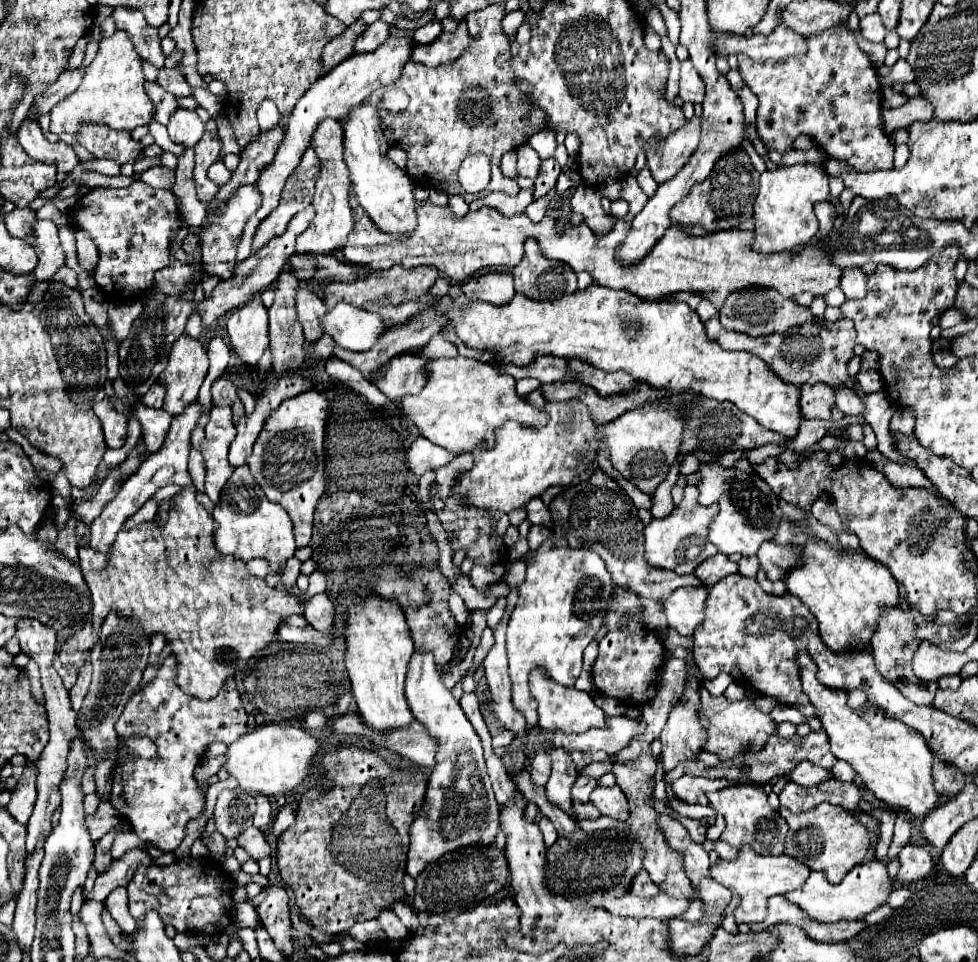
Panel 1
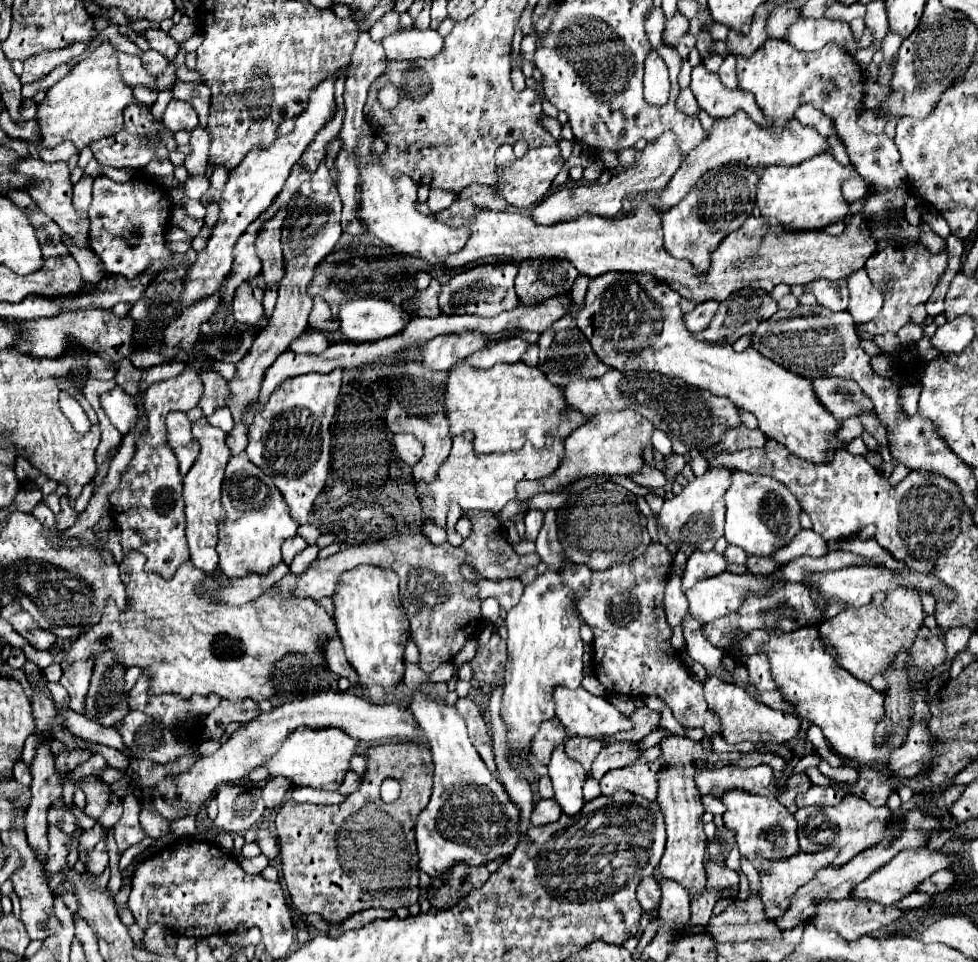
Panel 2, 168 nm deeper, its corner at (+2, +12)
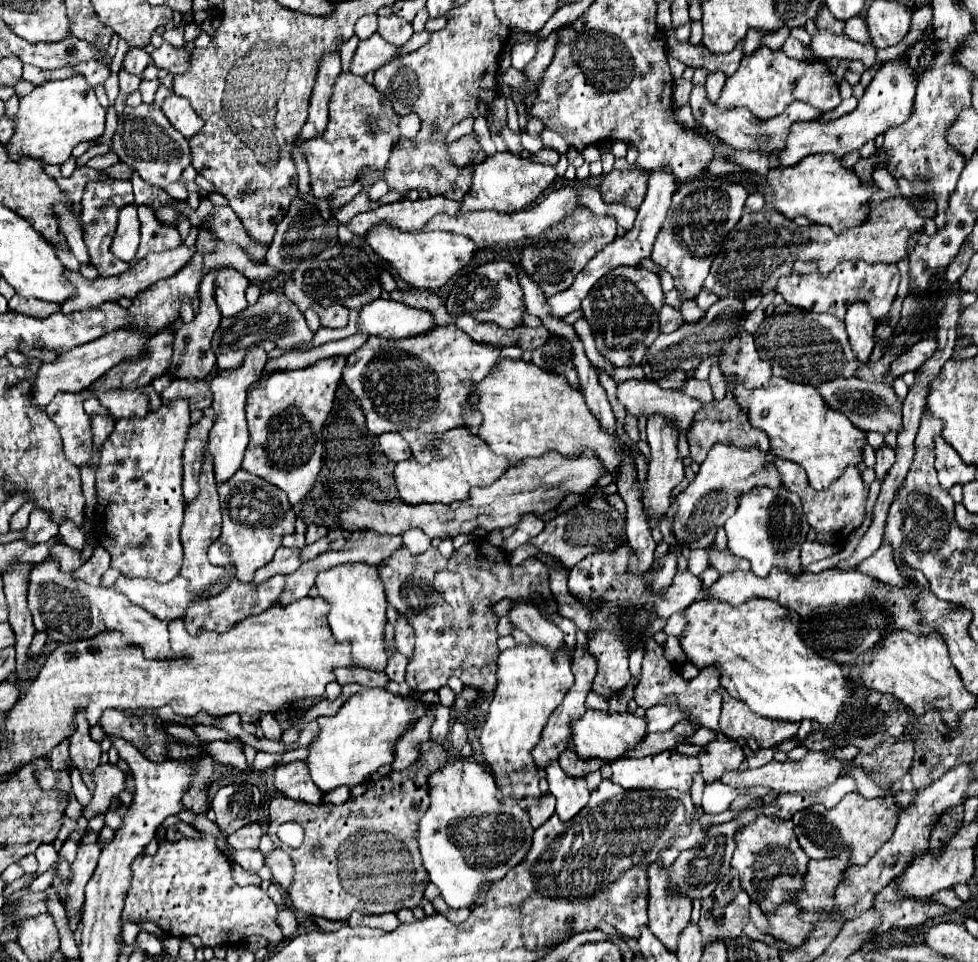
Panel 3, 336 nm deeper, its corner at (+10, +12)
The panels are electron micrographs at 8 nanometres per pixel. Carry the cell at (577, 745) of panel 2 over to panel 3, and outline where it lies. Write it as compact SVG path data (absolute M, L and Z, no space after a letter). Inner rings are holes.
M565 749L559 755L559 765L565 773L569 773L571 777L583 777L595 769L601 767L601 759L581 759L577 757L577 753L573 753L571 749Z

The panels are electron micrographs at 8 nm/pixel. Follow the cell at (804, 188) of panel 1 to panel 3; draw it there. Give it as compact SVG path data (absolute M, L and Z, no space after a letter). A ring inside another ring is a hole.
M829 153L805 157L789 169L769 169L765 187L771 193L775 209L787 219L803 215L811 223L829 225L835 233L861 225L865 209L869 209L869 195L873 191L871 185L861 185L853 169L845 169L841 161Z

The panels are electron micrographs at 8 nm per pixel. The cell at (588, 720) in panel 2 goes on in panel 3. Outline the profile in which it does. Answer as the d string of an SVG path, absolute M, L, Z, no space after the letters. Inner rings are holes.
M587 709L579 719L571 721L571 743L579 757L599 757L603 761L613 761L625 753L625 749L633 747L637 741L645 737L645 719L633 717L631 713L609 713Z

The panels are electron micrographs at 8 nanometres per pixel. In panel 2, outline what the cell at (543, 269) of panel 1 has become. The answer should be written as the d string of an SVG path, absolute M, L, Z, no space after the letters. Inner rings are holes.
M545 261L543 265L521 263L515 279L515 289L523 305L533 305L533 301L545 301L549 297L569 293L577 275L579 271L567 261L557 261L557 263Z

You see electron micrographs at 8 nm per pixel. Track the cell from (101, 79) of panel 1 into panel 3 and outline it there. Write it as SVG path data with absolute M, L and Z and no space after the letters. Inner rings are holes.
M81 73L67 79L47 81L43 87L35 87L21 99L21 107L15 115L15 133L7 143L7 151L13 159L29 155L45 163L65 163L71 157L75 145L93 141L103 135L105 107L97 101L95 89L85 81Z

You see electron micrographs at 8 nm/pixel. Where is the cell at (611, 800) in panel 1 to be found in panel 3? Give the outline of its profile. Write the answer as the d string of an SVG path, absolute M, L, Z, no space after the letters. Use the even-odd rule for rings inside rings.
M665 751L641 759L625 759L621 757L619 761L611 763L611 781L621 785L623 789L643 789L643 791L669 791L669 789L679 789L679 791L689 791L693 775L699 771L699 761L697 757L687 757L677 751Z

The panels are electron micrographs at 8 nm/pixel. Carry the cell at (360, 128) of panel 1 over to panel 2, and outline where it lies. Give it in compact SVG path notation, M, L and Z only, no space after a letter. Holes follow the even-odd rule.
M363 137L359 141L357 159L359 159L359 175L363 179L363 203L361 203L361 219L367 223L369 233L373 233L381 243L395 249L399 255L421 257L431 265L443 265L445 257L457 253L465 247L469 239L469 229L459 227L453 229L443 225L435 217L421 215L415 209L417 201L417 185L405 175L389 175L383 167L379 167L379 157L371 155L373 137Z

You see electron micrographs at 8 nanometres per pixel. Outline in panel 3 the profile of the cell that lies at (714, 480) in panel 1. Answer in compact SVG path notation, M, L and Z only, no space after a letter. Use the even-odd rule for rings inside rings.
M753 487L749 493L739 493L735 517L729 517L723 527L729 539L729 551L747 559L753 573L765 577L773 565L781 565L781 569L793 569L793 573L801 571L800 547L801 541L807 537L809 523L803 517L799 497L787 489ZM779 551L787 551L787 555L781 557Z

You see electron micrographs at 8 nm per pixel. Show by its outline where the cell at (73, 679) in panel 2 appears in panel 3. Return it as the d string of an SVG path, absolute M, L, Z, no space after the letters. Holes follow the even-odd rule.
M79 709L75 713L73 725L75 725L75 731L69 737L69 753L71 753L75 767L81 769L85 785L89 789L93 789L93 783L89 781L89 773L93 773L93 769L101 763L99 761L101 759L101 747L89 735L89 723L85 719L85 709Z

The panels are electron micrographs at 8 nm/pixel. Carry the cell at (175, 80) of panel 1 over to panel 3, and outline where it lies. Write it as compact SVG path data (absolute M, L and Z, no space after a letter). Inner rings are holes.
M133 47L133 49L127 51L123 67L125 67L125 71L131 73L131 75L141 75L141 73L145 71L145 67L149 65L149 61L151 61L151 57L149 57L149 53L147 53L145 49Z

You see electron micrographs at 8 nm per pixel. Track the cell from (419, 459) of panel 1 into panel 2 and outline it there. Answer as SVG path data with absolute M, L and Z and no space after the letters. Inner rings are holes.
M397 433L393 437L393 443L399 451L399 457L403 463L407 463L409 467L413 467L421 455L423 455L423 445L421 441L415 437L415 435L409 435L409 433Z

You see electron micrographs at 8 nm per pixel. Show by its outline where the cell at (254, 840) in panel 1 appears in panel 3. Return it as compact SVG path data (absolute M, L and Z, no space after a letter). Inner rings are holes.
M275 847L267 857L265 857L265 865L271 869L273 879L277 885L281 885L283 889L289 887L289 881L293 879L293 861L289 859L289 855Z

